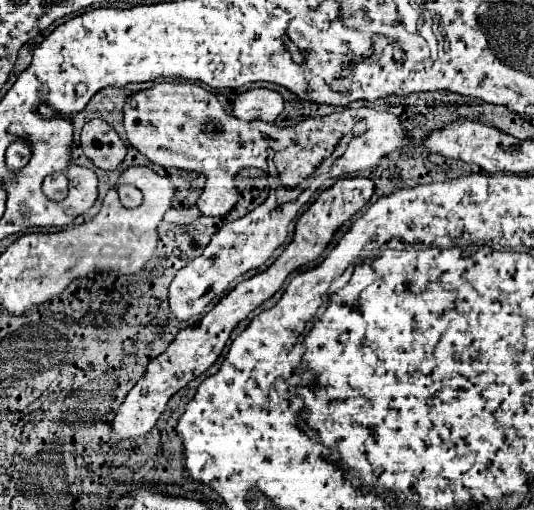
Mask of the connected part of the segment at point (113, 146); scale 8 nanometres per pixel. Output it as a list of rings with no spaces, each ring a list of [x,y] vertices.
[[[91,120],[81,130],[81,148],[101,170],[115,170],[127,154],[127,146],[103,120]]]

